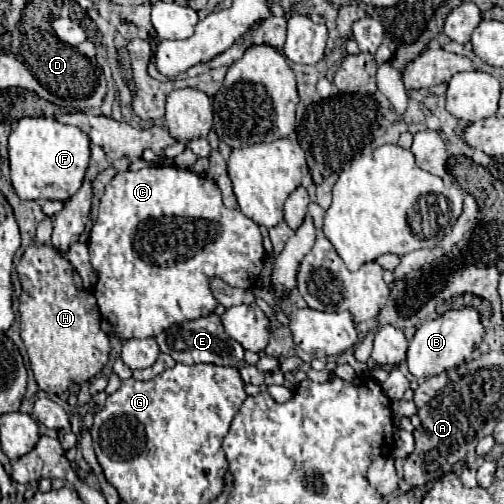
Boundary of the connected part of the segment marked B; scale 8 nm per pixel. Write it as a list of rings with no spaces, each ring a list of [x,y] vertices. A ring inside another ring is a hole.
[[[466,306],[460,310],[448,310],[442,316],[424,322],[416,330],[408,346],[410,374],[416,378],[428,378],[428,376],[436,376],[452,368],[458,368],[462,362],[466,362],[472,356],[476,344],[484,338],[484,334],[486,334],[486,328],[480,322],[478,310],[472,306]]]

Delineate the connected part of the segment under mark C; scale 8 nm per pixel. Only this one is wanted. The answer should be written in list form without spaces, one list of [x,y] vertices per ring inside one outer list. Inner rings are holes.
[[[148,166],[118,172],[108,182],[100,200],[88,250],[90,262],[98,272],[98,284],[94,288],[98,308],[104,320],[110,322],[114,336],[122,340],[152,338],[174,324],[208,316],[218,306],[218,300],[208,288],[210,276],[220,276],[226,284],[248,290],[264,266],[264,246],[258,224],[238,208],[226,208],[212,180],[178,166]]]

